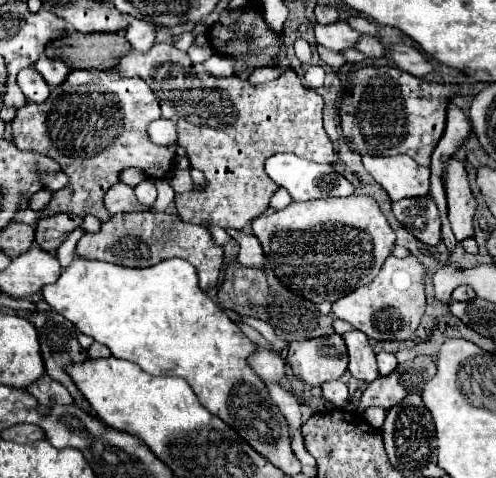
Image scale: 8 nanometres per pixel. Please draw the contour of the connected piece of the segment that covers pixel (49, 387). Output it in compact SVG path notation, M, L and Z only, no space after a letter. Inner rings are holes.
M42 374L30 388L28 392L32 396L36 396L36 400L42 404L42 406L56 406L56 404L72 404L74 398L70 396L70 392L60 384L60 382L54 382L52 378L48 378L46 374Z

